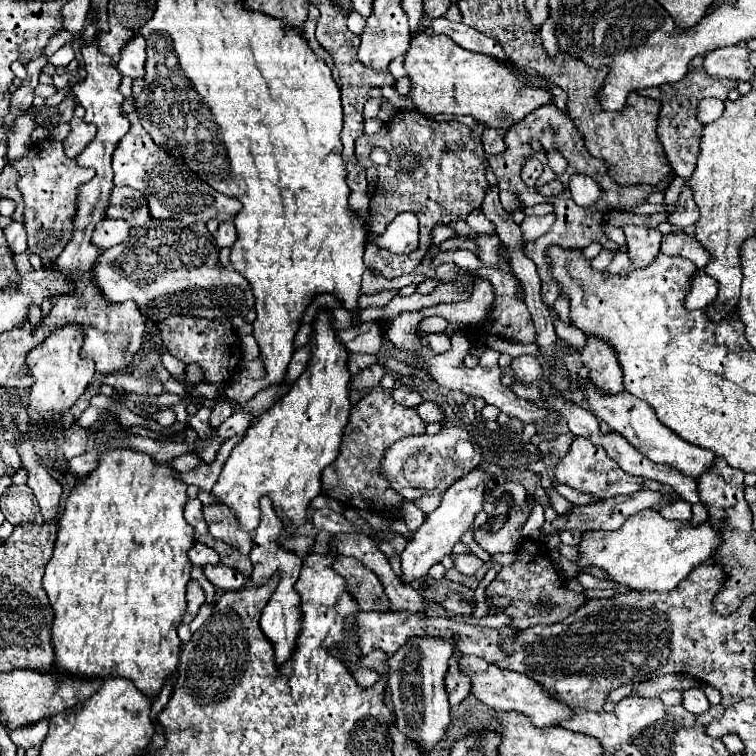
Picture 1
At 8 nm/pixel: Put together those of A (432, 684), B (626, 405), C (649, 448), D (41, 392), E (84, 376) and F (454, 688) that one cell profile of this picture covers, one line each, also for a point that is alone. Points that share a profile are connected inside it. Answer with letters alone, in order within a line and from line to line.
A
B C
D E
F

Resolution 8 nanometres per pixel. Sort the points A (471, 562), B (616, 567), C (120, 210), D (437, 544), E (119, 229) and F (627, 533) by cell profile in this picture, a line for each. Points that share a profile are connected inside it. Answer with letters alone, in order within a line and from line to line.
A
B F
C
D
E

